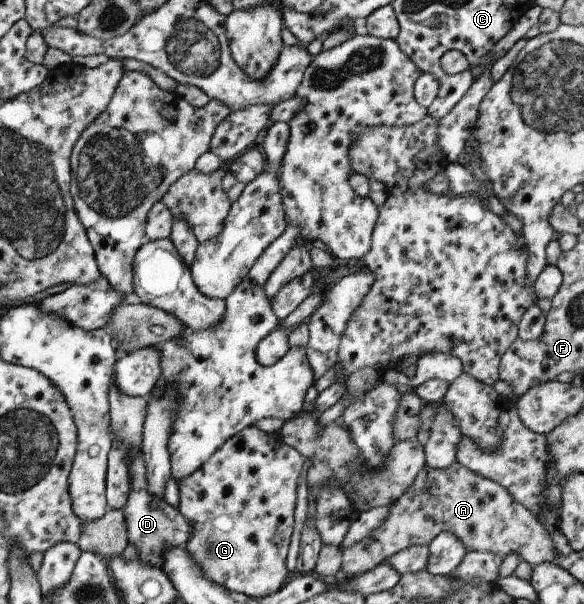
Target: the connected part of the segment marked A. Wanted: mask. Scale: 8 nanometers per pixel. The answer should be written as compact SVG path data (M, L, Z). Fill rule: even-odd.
M457 462L443 470L424 465L411 486L387 507L387 518L369 536L342 549L341 576L351 577L371 570L409 546L425 546L437 534L449 532L461 540L466 551L491 552L504 557L516 553L527 564L555 561L551 536L541 523L497 482L478 476Z

